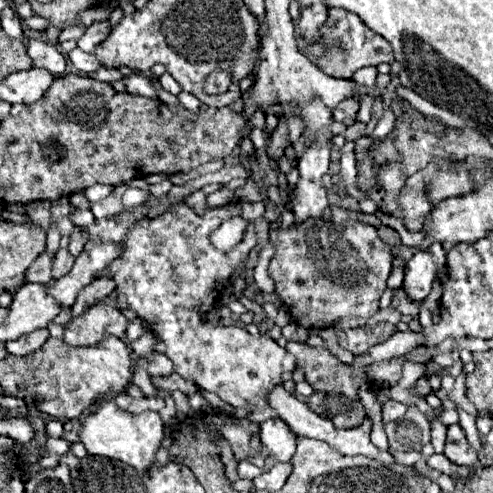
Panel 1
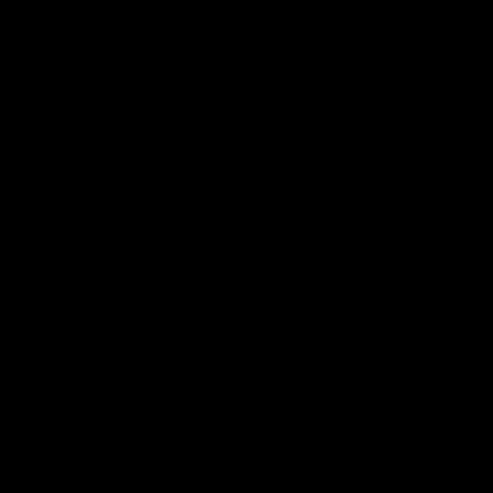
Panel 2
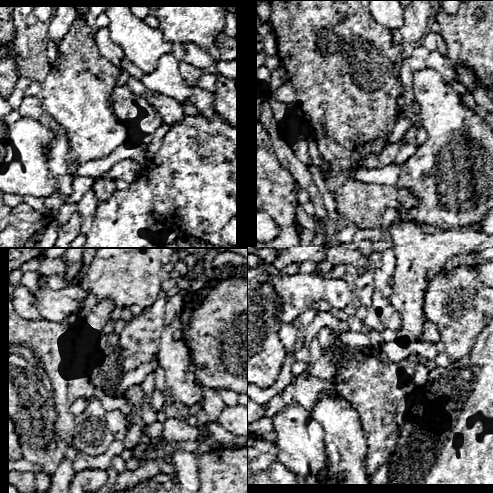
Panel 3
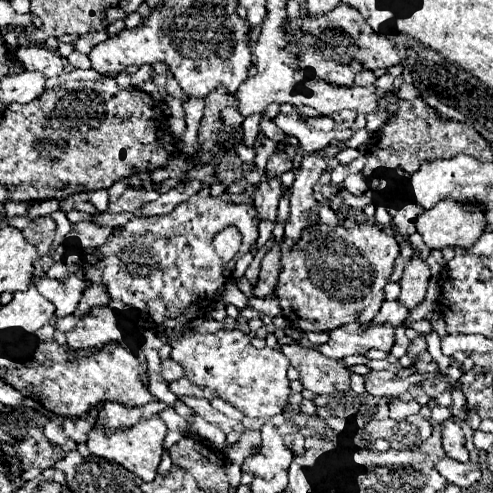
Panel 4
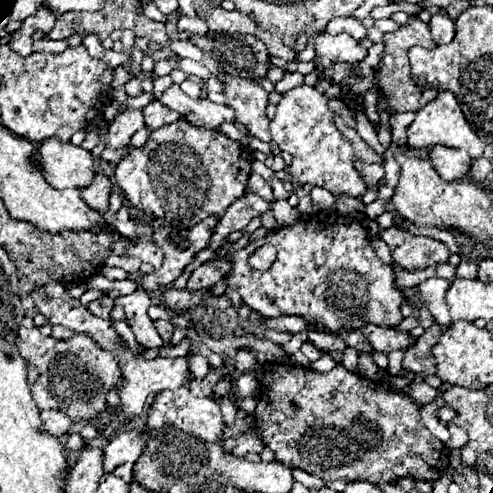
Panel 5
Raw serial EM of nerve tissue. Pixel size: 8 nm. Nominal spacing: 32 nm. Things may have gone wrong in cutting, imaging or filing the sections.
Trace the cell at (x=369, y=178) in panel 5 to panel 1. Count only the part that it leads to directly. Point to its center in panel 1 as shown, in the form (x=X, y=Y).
(x=156, y=363)

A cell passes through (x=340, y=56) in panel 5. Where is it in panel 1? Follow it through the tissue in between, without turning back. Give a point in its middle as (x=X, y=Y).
(x=280, y=439)

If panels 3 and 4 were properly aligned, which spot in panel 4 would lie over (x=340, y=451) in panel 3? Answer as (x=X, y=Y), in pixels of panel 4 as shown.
(x=471, y=183)

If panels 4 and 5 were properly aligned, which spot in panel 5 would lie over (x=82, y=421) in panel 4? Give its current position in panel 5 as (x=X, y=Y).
(x=476, y=178)

